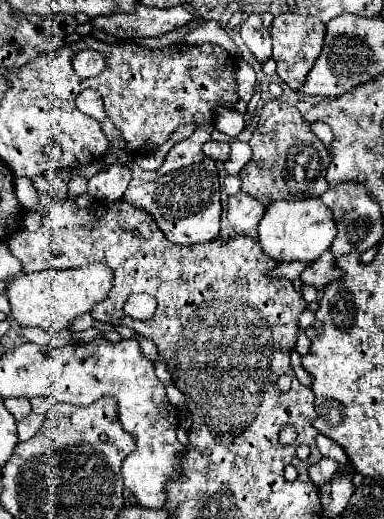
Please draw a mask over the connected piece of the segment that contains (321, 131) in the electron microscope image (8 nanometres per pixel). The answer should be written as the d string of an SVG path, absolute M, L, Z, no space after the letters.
M314 122L314 124L310 124L312 126L312 132L324 142L324 146L328 148L328 150L332 150L332 130L324 124L324 122Z

